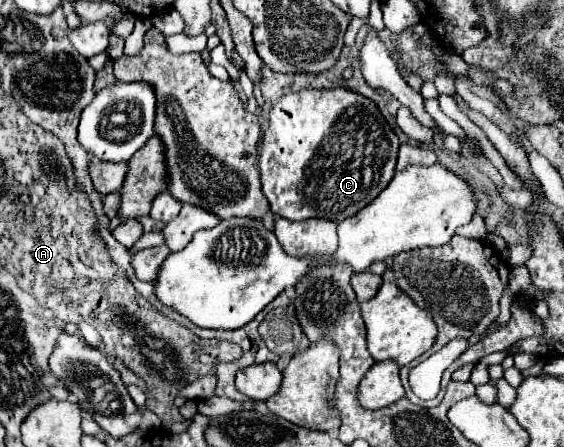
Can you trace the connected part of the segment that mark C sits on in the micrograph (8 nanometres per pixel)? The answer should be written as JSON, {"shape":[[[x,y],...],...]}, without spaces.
{"shape":[[[344,86],[290,92],[282,96],[272,108],[268,130],[260,142],[258,168],[262,192],[276,216],[288,220],[326,218],[342,222],[370,204],[380,194],[380,190],[388,186],[394,176],[398,146],[398,136],[370,98]]]}

